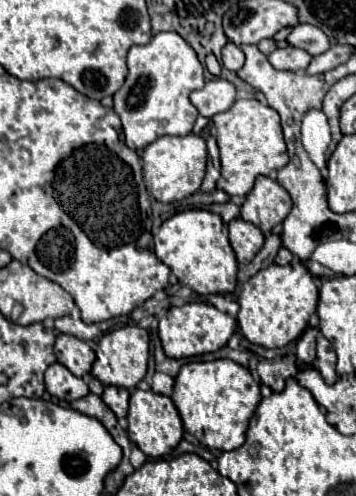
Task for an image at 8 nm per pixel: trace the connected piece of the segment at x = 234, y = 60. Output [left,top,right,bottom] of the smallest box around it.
[223,42,245,72]

